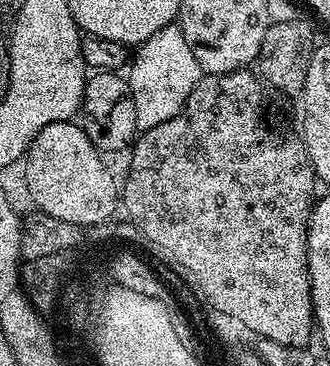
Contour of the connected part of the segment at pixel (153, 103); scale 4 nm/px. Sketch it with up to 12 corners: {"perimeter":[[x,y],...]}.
{"perimeter":[[178,25],[138,44],[125,78],[139,131],[177,117],[201,72]]}

